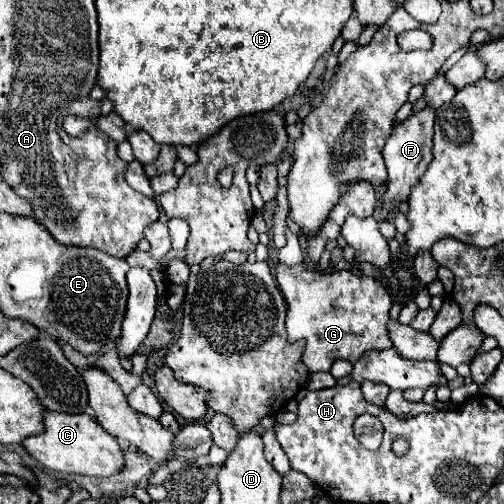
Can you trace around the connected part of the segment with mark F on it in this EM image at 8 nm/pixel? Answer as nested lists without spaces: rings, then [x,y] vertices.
[[[427,104],[419,110],[415,110],[407,120],[395,124],[385,148],[383,158],[389,172],[387,190],[383,194],[383,206],[385,208],[397,208],[399,202],[405,202],[409,198],[411,188],[421,180],[423,172],[427,170],[427,164],[431,162],[431,138],[433,138],[433,122],[435,122],[435,108],[427,108]]]

